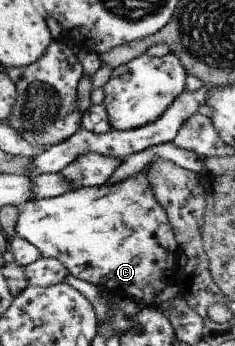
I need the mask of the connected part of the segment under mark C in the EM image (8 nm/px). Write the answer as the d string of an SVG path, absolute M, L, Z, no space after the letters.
M145 169L114 184L105 183L99 187L81 187L79 189L69 190L54 198L43 198L40 200L31 199L20 207L16 232L17 235L25 238L29 243L32 243L37 247L43 258L58 259L69 270L69 274L74 275L79 279L84 279L86 282L92 283L103 290L107 290L112 297L115 297L115 299L119 299L120 297L135 297L134 300L137 301L141 307L154 305L154 297L164 287L170 286L171 284L181 284L183 282L183 273L177 267L177 259L181 247L179 247L176 242L165 208L161 207L161 204L157 201L157 198L151 189L150 181L148 180Z

